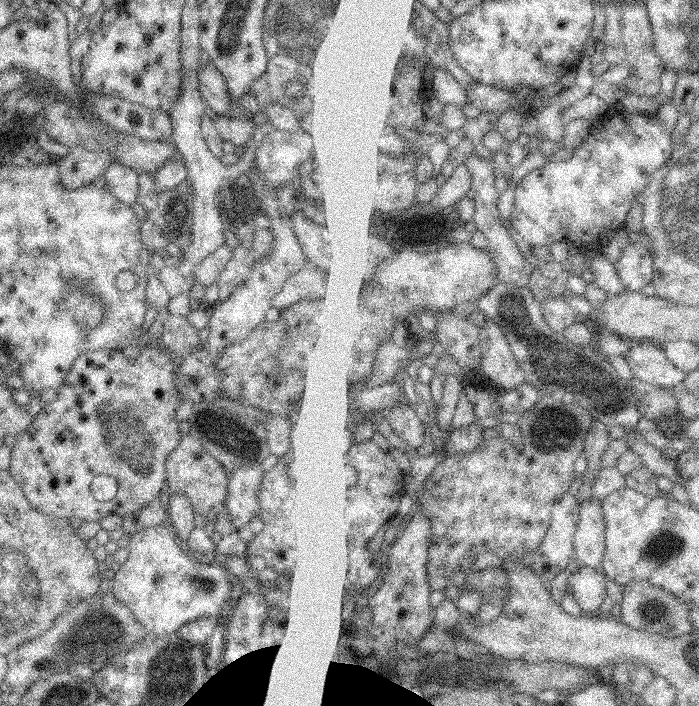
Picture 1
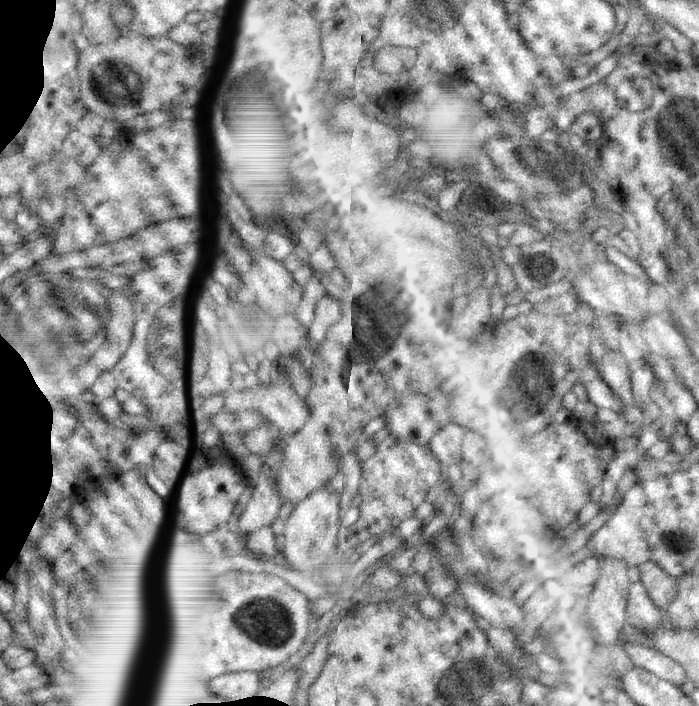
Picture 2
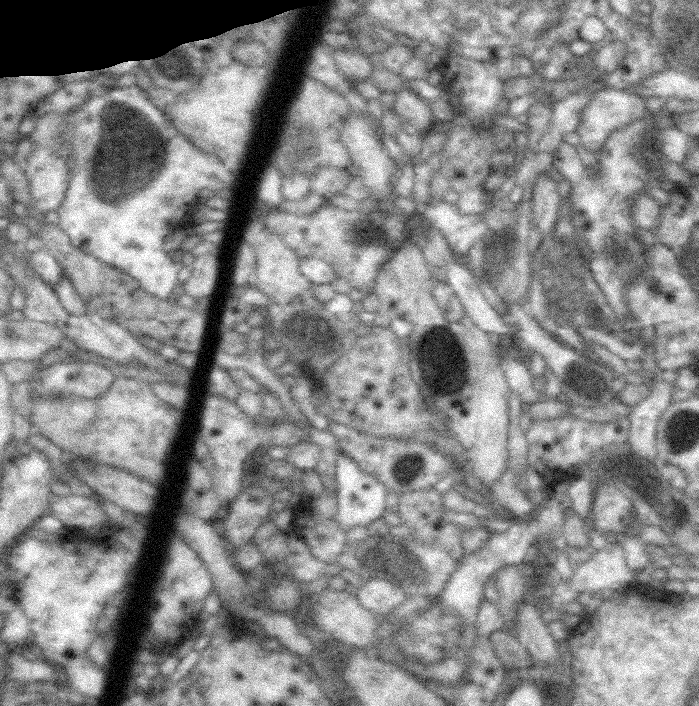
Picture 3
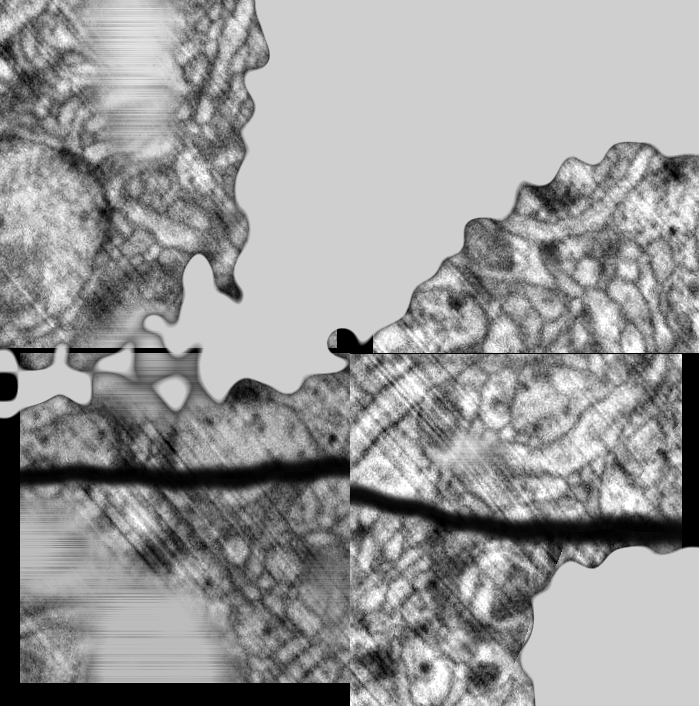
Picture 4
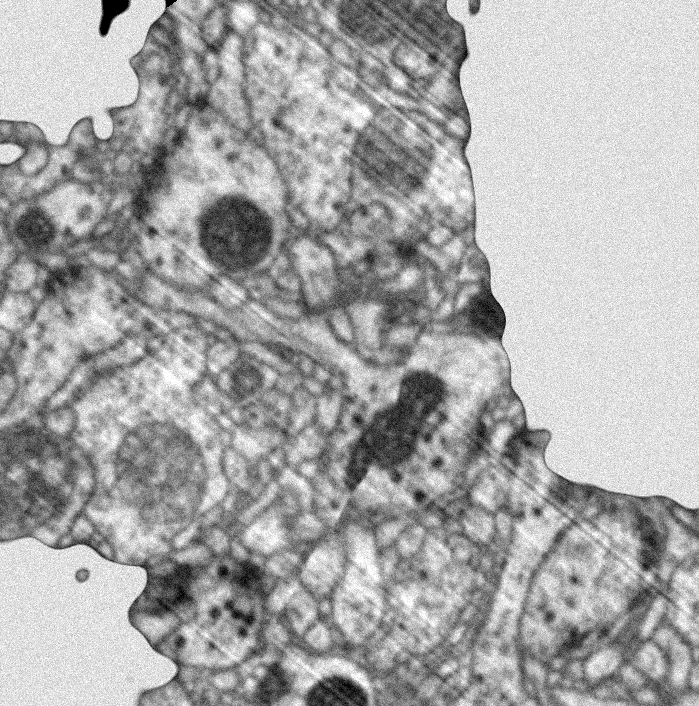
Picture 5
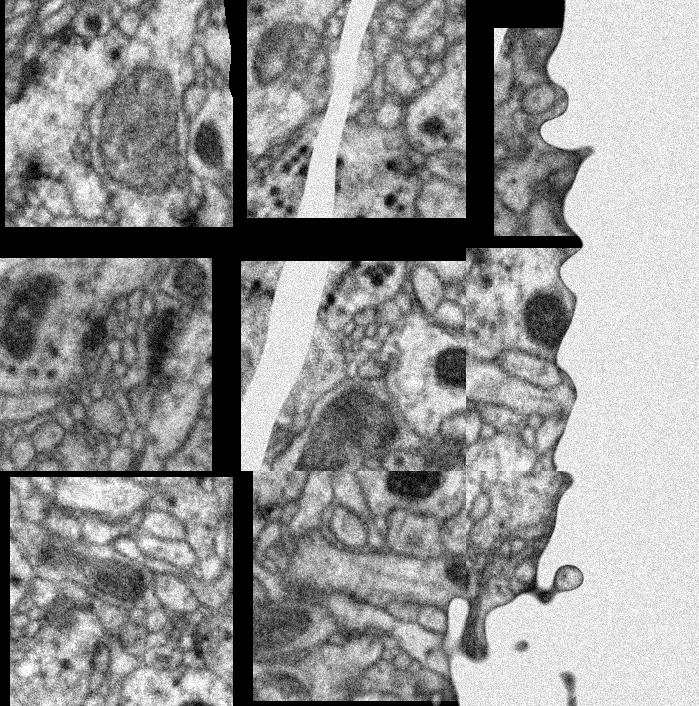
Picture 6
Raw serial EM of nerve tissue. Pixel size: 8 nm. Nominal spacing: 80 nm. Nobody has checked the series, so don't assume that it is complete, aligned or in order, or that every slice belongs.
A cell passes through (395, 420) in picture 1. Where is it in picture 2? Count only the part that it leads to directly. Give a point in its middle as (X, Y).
(446, 446)

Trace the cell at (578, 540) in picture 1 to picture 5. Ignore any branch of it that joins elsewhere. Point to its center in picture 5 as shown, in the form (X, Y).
(679, 654)

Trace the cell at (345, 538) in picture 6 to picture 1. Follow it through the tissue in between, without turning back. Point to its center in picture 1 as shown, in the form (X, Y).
(589, 584)

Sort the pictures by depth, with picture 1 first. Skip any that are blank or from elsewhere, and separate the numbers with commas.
1, 6, 5, 2, 4, 3

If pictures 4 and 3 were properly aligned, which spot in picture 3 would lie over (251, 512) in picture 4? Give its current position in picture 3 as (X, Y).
(201, 553)

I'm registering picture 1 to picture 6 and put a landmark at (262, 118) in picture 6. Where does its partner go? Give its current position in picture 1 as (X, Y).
(44, 365)

